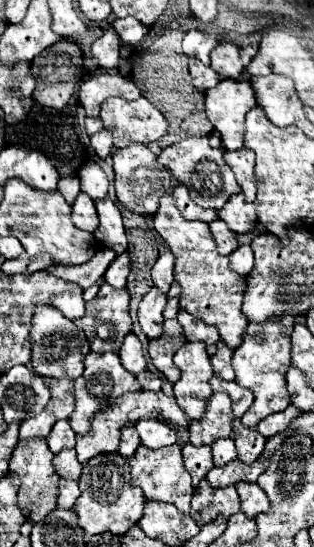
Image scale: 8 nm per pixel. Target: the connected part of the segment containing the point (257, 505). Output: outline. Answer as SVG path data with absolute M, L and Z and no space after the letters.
M239 481L237 485L237 493L241 497L241 511L249 517L255 517L263 511L267 511L269 507L269 499L265 495L265 491L257 485L257 483L245 483L245 481Z

